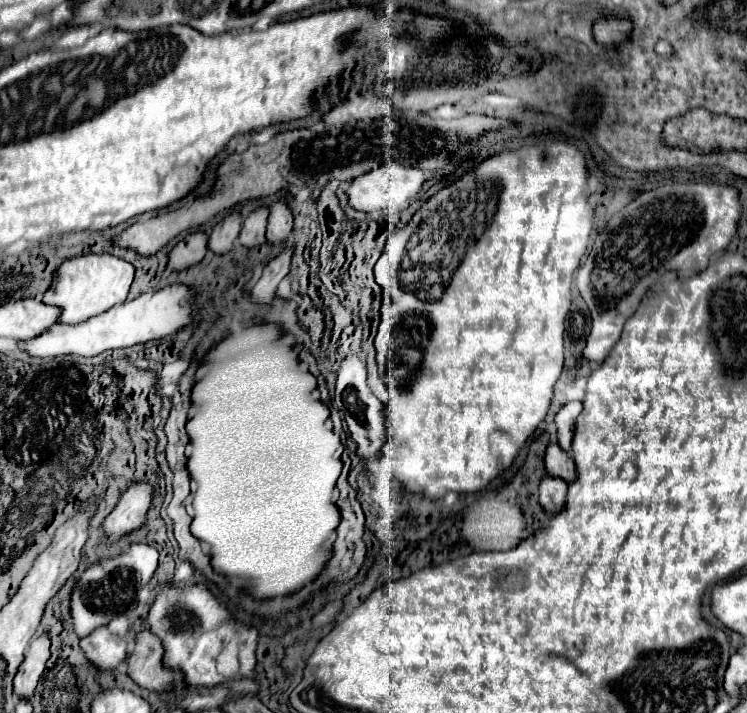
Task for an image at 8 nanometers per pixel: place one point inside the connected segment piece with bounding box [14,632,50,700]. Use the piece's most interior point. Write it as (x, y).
(31, 670)

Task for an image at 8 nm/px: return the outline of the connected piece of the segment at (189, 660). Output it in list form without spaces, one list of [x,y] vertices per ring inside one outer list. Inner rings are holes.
[[[194,584],[186,588],[166,588],[162,594],[158,594],[156,602],[152,604],[148,622],[150,622],[150,630],[162,640],[166,648],[164,664],[182,670],[190,688],[210,688],[218,682],[228,682],[228,678],[216,668],[216,660],[232,640],[238,640],[240,666],[236,676],[230,676],[230,680],[242,680],[242,678],[252,680],[256,676],[254,652],[256,652],[258,632],[254,628],[236,626],[228,610],[220,606],[220,602],[212,596],[212,592],[206,586]]]

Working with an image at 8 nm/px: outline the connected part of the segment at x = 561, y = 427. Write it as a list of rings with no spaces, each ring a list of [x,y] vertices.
[[[568,402],[562,406],[562,410],[556,414],[556,424],[558,424],[558,444],[570,452],[572,436],[574,436],[574,422],[582,410],[580,402]]]

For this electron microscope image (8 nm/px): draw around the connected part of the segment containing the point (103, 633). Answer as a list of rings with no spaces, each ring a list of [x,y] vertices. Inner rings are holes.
[[[100,628],[88,638],[82,638],[80,648],[98,670],[120,670],[130,658],[128,642],[112,634],[108,628]]]

